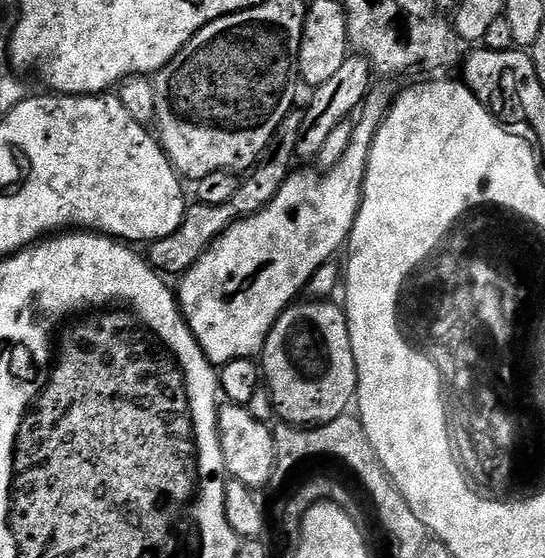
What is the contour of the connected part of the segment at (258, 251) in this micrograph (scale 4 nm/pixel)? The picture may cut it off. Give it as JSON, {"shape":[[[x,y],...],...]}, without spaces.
{"shape":[[[369,89],[359,115],[360,123],[357,121],[352,127],[350,148],[346,148],[346,156],[338,160],[333,170],[321,172],[316,168],[297,169],[289,174],[278,196],[274,196],[274,200],[270,200],[262,212],[249,218],[240,218],[230,228],[226,228],[226,232],[218,235],[205,254],[179,279],[180,311],[184,313],[190,332],[213,366],[219,368],[236,358],[255,359],[263,351],[268,333],[280,319],[280,313],[297,301],[296,293],[299,290],[301,293],[307,287],[310,276],[314,276],[322,264],[333,261],[337,257],[335,254],[339,250],[341,253],[347,243],[358,216],[358,208],[364,199],[364,177],[372,141],[394,101],[393,91],[376,89]]]}

